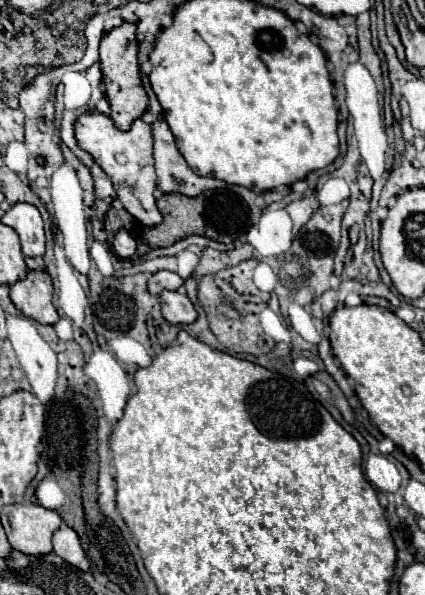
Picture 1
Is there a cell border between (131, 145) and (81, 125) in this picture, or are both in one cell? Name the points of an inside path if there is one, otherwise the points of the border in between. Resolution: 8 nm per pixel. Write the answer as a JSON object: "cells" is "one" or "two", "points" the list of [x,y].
{"cells":"one","points":[[104,136]]}

